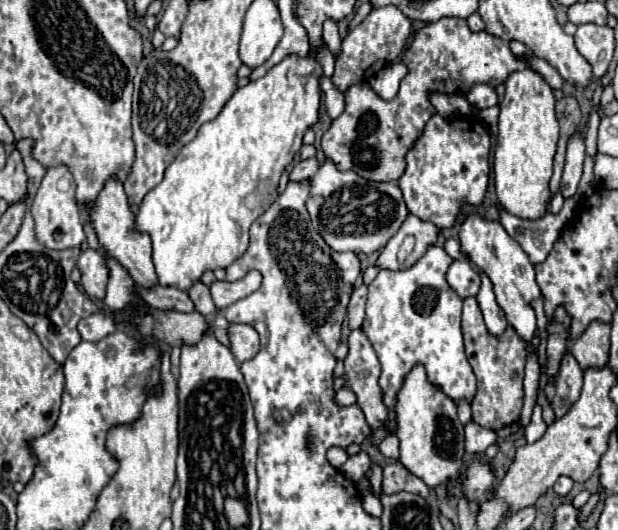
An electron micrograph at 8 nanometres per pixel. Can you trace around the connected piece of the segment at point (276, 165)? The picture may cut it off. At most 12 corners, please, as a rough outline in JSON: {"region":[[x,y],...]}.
{"region":[[286,56],[202,124],[134,228],[186,292],[246,252],[318,120]]}

